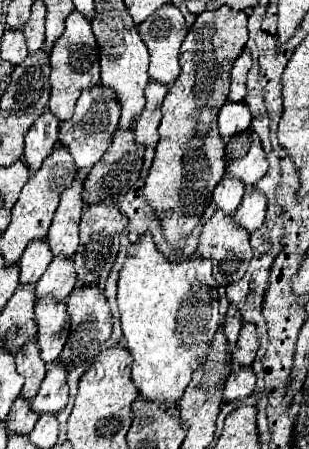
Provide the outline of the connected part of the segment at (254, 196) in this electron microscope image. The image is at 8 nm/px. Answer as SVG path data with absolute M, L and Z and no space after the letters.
M249 189L247 195L243 197L241 205L237 207L237 211L233 215L233 221L251 235L253 231L257 231L263 225L265 211L267 211L265 195L257 189Z

